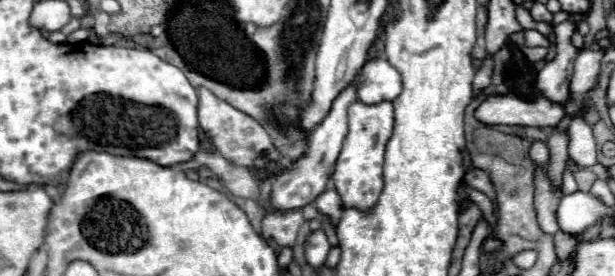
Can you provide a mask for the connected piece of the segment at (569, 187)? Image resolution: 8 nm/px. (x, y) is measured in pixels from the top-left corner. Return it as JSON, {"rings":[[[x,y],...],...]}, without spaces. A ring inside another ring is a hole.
{"rings":[[[568,159],[566,161],[566,169],[564,169],[564,181],[562,181],[562,191],[564,193],[572,193],[574,189],[578,189],[578,185],[576,185],[576,181],[574,181],[574,177],[572,177],[572,161]]]}

